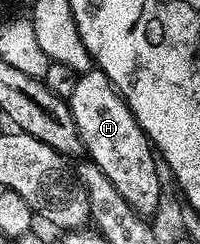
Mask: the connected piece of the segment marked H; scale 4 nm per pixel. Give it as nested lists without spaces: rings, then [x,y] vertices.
[[[97,69],[83,71],[79,74],[76,89],[68,102],[89,162],[95,163],[104,173],[104,177],[108,177],[108,181],[112,181],[112,185],[116,185],[120,197],[124,197],[124,201],[128,201],[128,205],[132,205],[132,209],[137,215],[150,217],[150,214],[157,209],[158,202],[162,199],[162,179],[158,176],[160,163],[156,158],[156,152],[149,137],[142,132],[136,117],[130,112],[130,106],[115,91],[113,85],[108,81],[108,77]]]

